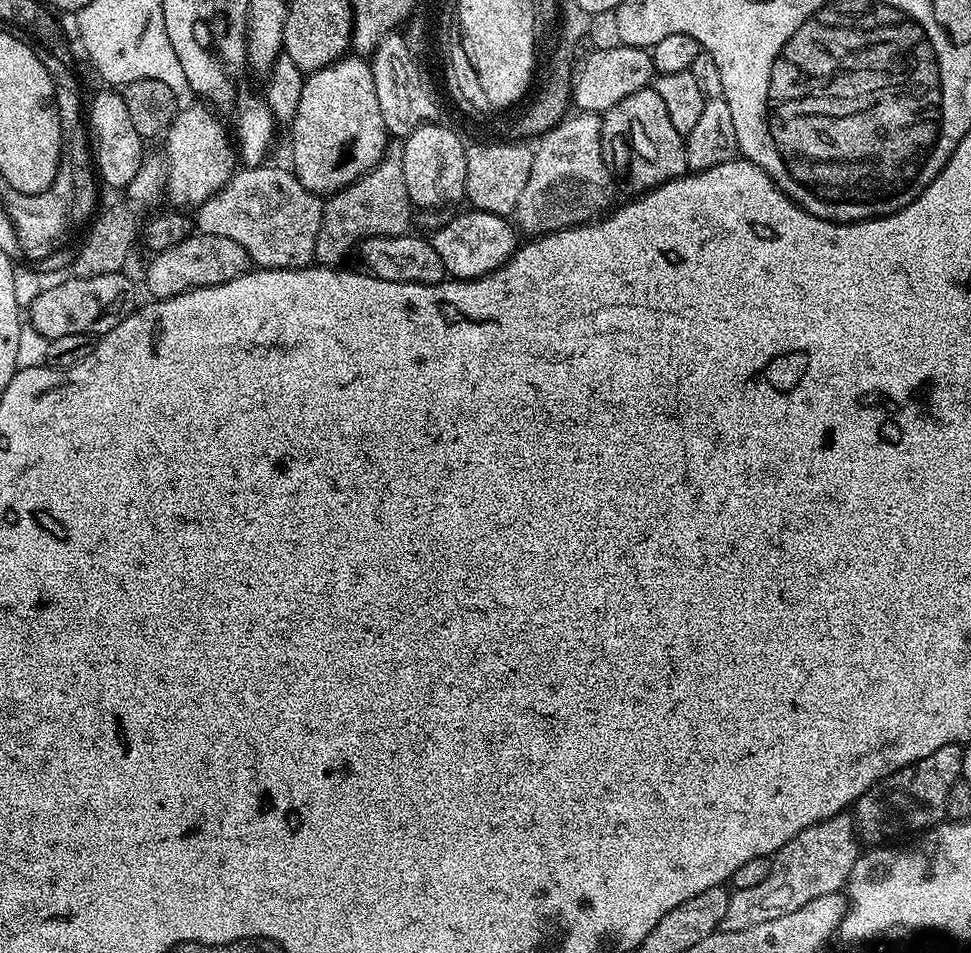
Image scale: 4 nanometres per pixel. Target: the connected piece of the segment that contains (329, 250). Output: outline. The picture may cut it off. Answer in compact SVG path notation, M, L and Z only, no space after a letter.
M392 142L384 149L384 156L366 174L341 192L331 193L324 200L324 213L318 230L315 263L320 266L340 266L348 251L370 236L403 236L413 223L414 205L406 194L406 178L402 175L403 143Z

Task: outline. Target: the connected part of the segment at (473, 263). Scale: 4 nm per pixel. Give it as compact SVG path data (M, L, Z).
M467 211L461 216L453 215L445 222L444 228L436 230L430 236L434 250L438 250L438 258L442 258L445 273L457 280L477 280L479 276L498 270L512 259L518 247L517 229L509 217Z

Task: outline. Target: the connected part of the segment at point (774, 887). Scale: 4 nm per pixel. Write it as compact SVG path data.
M848 814L831 816L828 820L804 828L802 834L790 838L771 857L772 869L766 874L766 882L758 886L746 886L732 892L726 918L722 918L721 929L726 932L750 930L761 922L782 918L782 914L794 914L808 902L822 898L824 894L840 892L847 885L848 876L854 870L856 857L861 855L862 844L853 817Z

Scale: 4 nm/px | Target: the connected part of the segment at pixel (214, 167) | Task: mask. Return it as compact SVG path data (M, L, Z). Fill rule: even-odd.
M200 102L195 103L190 105L189 108L181 107L177 111L176 116L172 120L172 125L168 127L167 133L162 140L162 143L164 143L162 159L166 169L164 178L166 200L168 196L169 202L172 203L169 205L175 206L180 210L187 209L189 207L187 204L199 206L202 202L206 202L206 198L210 198L215 194L238 168L238 153L225 121L211 107L205 106Z

